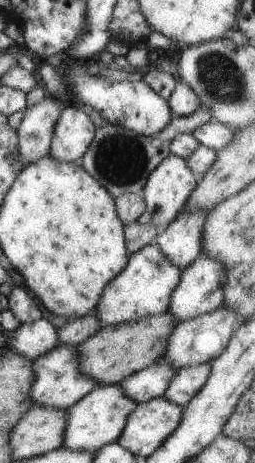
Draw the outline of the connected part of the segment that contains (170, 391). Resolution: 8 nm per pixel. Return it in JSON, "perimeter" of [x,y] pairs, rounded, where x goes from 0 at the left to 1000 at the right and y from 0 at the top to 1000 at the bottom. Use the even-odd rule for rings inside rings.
{"perimeter":[[[816,780],[694,797],[682,821],[667,825],[667,834],[639,851],[643,860],[722,879],[749,860],[761,860],[765,851],[776,851],[780,842],[792,842],[800,827],[824,812],[827,795],[827,780]]]}

